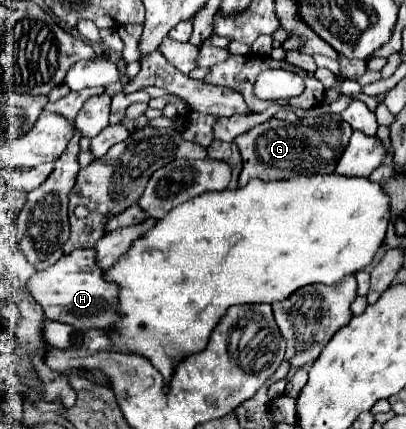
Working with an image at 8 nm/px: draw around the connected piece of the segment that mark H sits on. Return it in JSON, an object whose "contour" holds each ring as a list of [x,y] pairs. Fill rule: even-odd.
{"contour":[[[76,249],[48,267],[46,273],[34,273],[28,279],[28,291],[44,307],[48,319],[72,325],[78,331],[110,327],[120,321],[118,287],[104,279],[104,271],[96,263],[96,249]]]}

